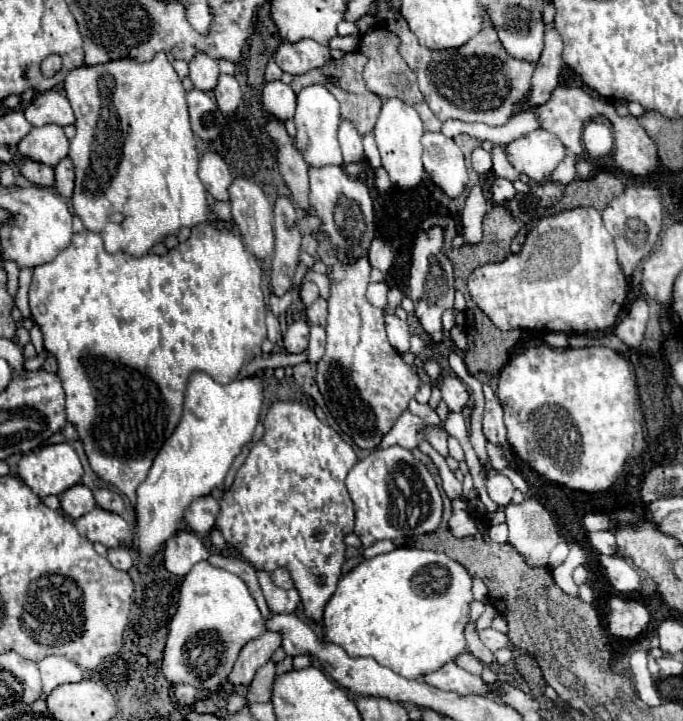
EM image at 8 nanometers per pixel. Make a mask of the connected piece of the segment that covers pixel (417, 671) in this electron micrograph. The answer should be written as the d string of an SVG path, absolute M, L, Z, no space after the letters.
M396 548L360 562L354 570L340 578L338 588L324 610L324 642L338 644L348 656L378 658L382 666L394 670L408 680L420 680L424 674L442 668L466 648L464 626L470 620L472 576L464 566L446 554L416 548Z

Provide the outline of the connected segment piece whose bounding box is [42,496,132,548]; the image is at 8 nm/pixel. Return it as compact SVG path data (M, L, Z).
M48 496L42 500L46 506L50 506L52 510L58 510L62 516L66 516L76 530L86 536L90 542L100 542L106 548L128 548L130 546L130 538L132 538L132 526L114 512L102 510L100 506L96 506L92 512L84 514L82 518L70 518L60 506L58 506L58 498L56 496Z

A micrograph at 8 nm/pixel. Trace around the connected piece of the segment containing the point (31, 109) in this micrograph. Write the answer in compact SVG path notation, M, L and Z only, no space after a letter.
M48 90L44 94L38 94L30 106L24 108L26 120L32 126L44 126L44 124L56 124L56 126L68 126L74 124L74 112L70 108L70 102L64 92Z

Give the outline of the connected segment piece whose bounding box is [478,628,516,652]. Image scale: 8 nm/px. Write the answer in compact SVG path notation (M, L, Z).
M494 628L480 630L478 634L480 634L480 640L482 640L492 652L496 652L496 650L500 650L500 648L510 648L510 650L516 648L516 646L512 644L512 640L508 638L508 634L502 634L502 632L494 630Z

